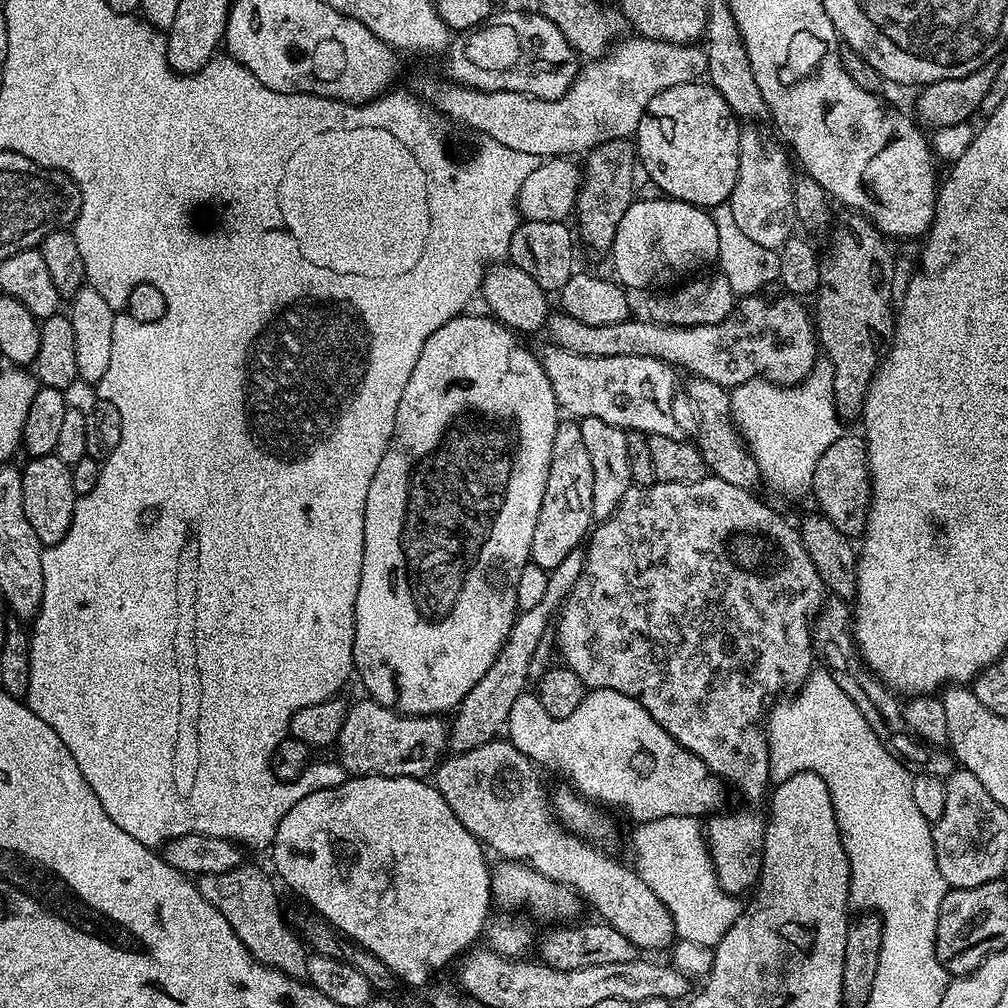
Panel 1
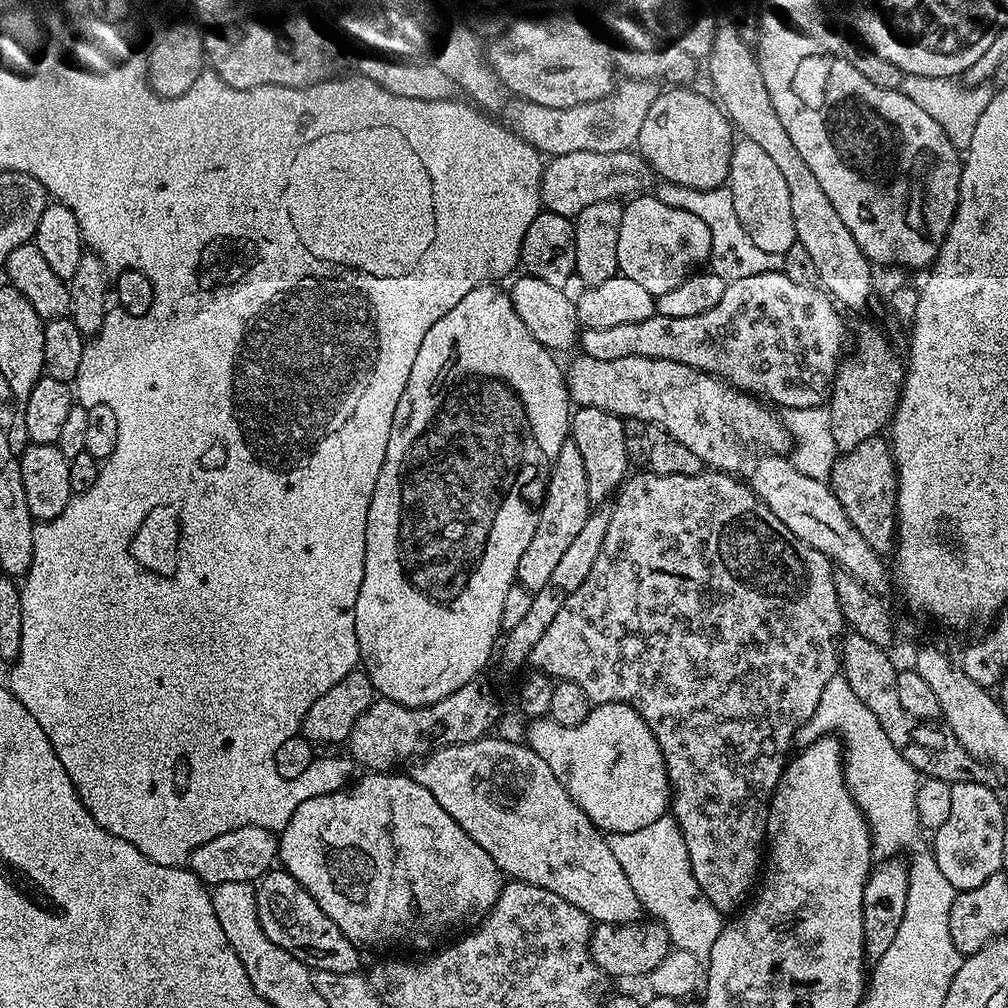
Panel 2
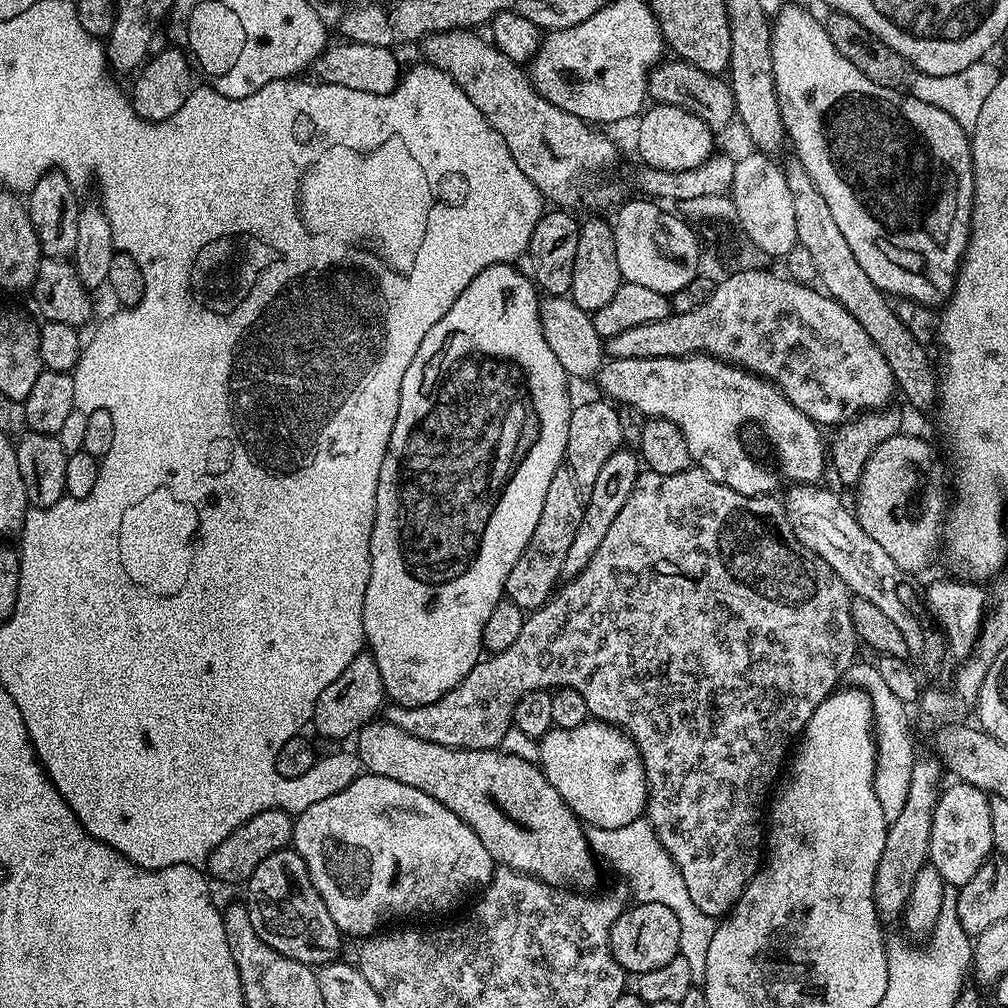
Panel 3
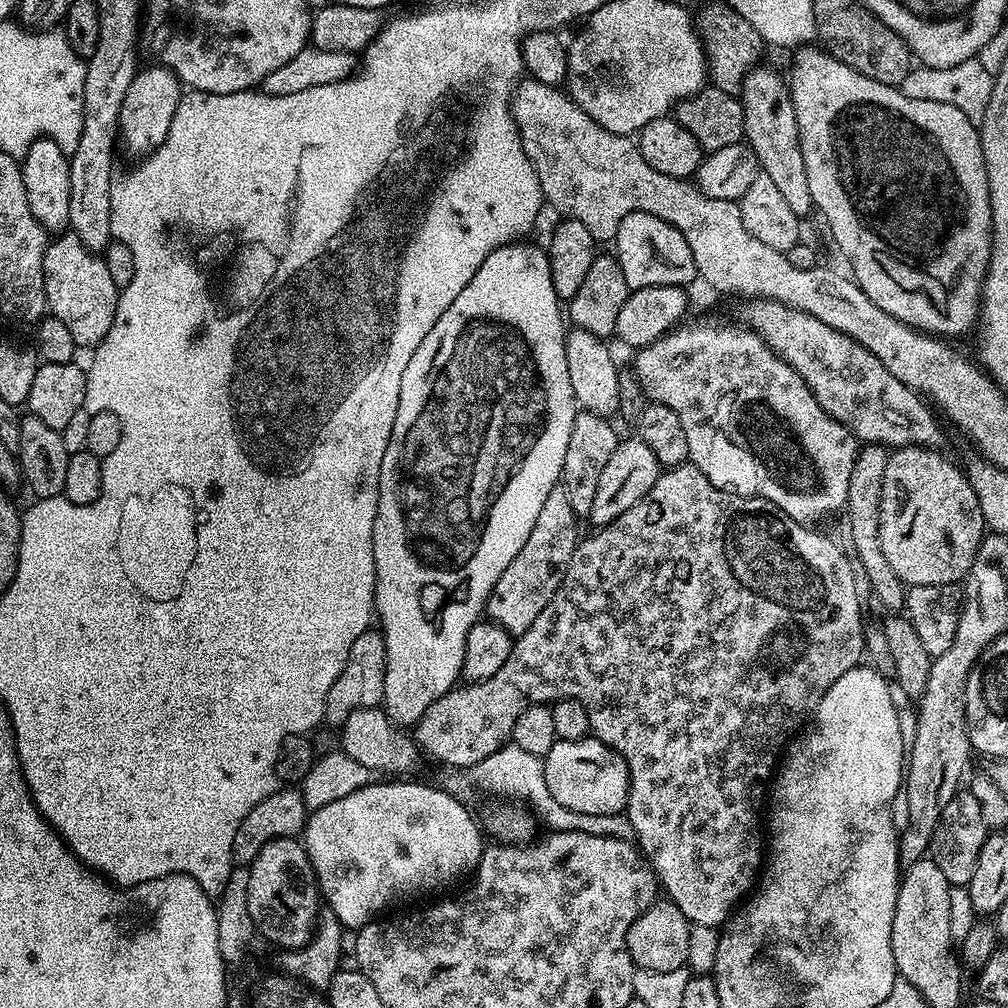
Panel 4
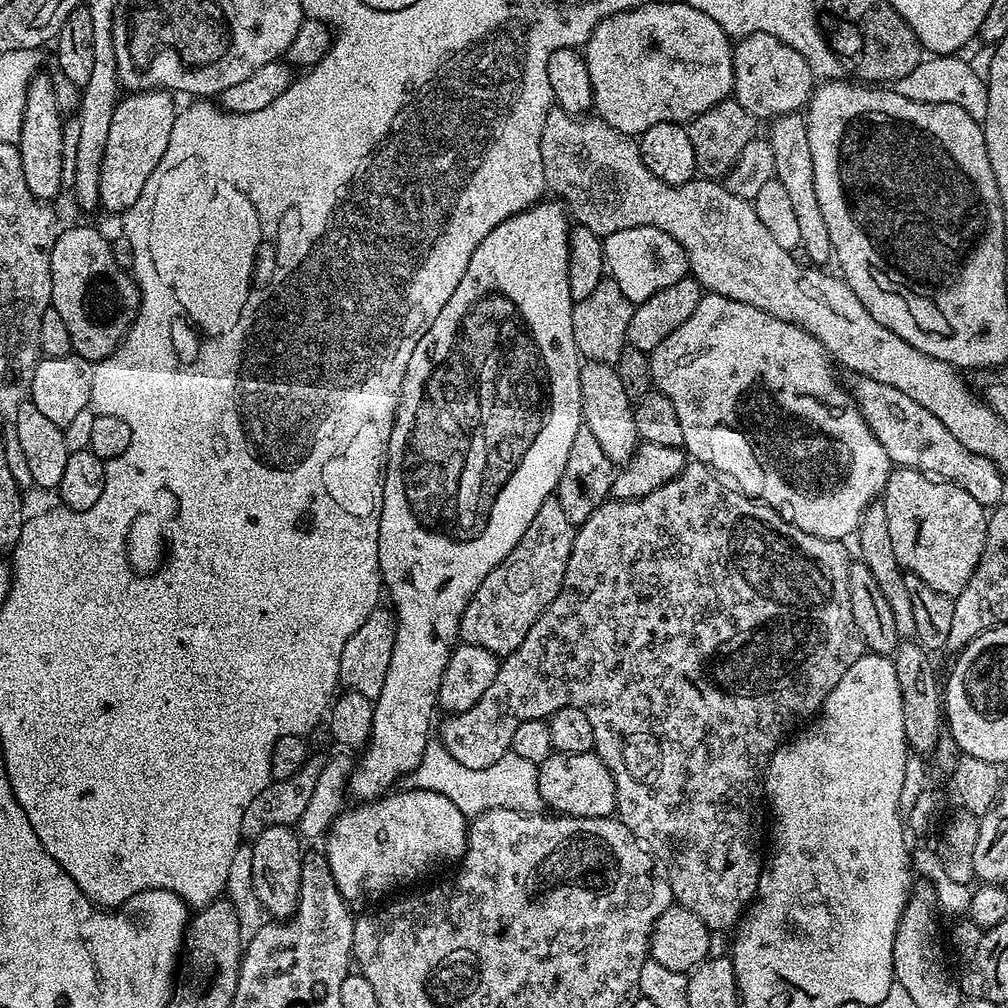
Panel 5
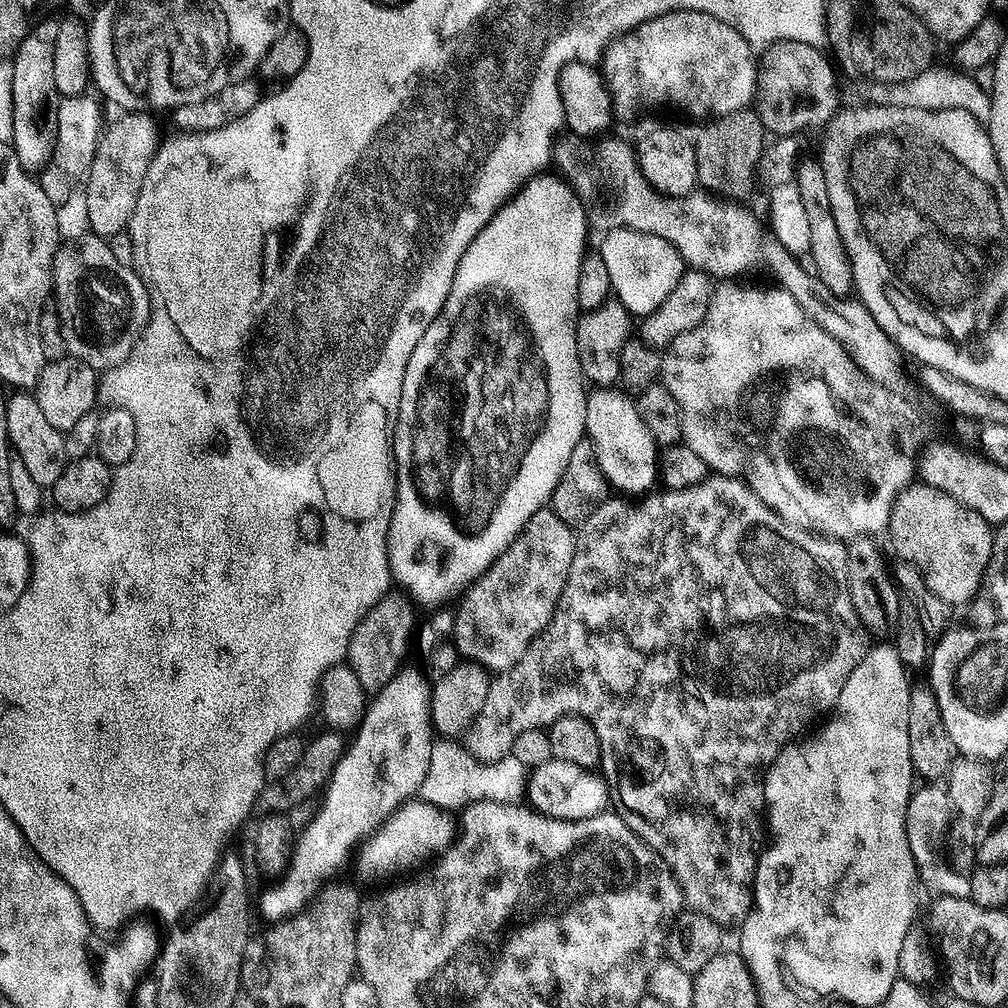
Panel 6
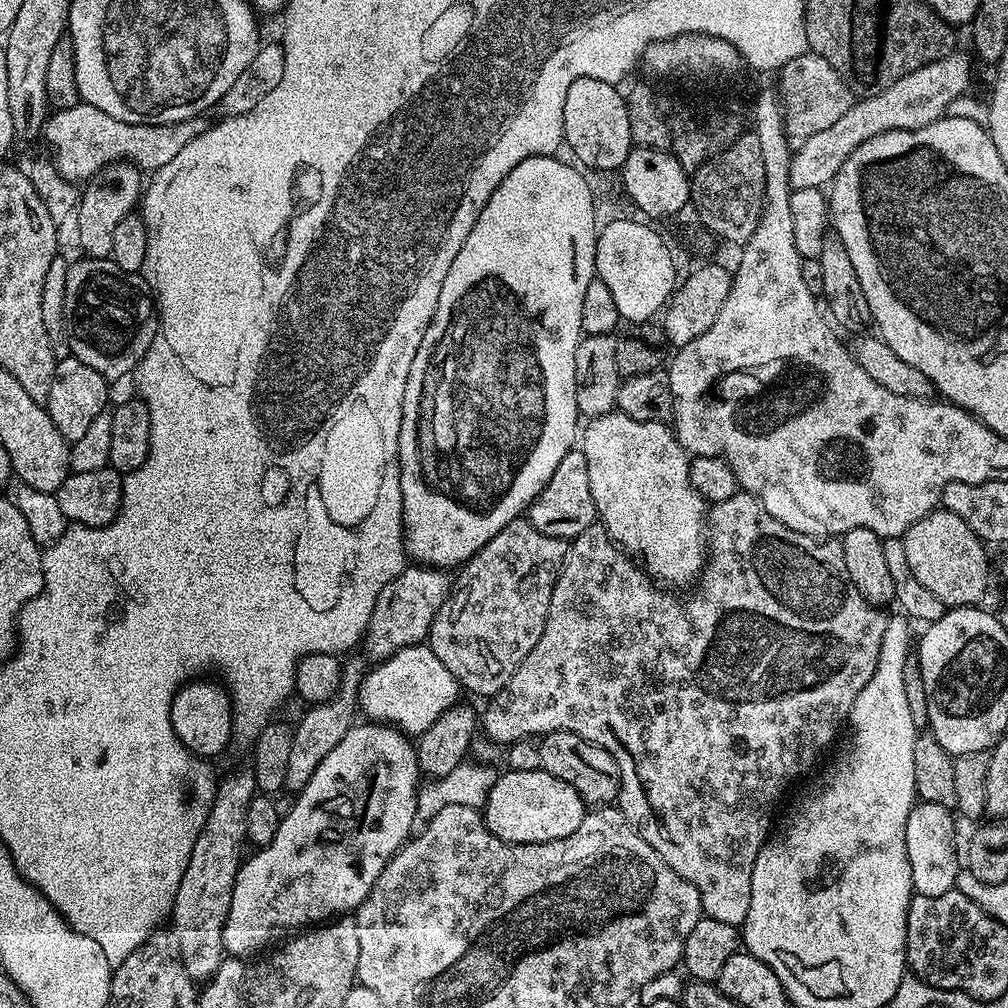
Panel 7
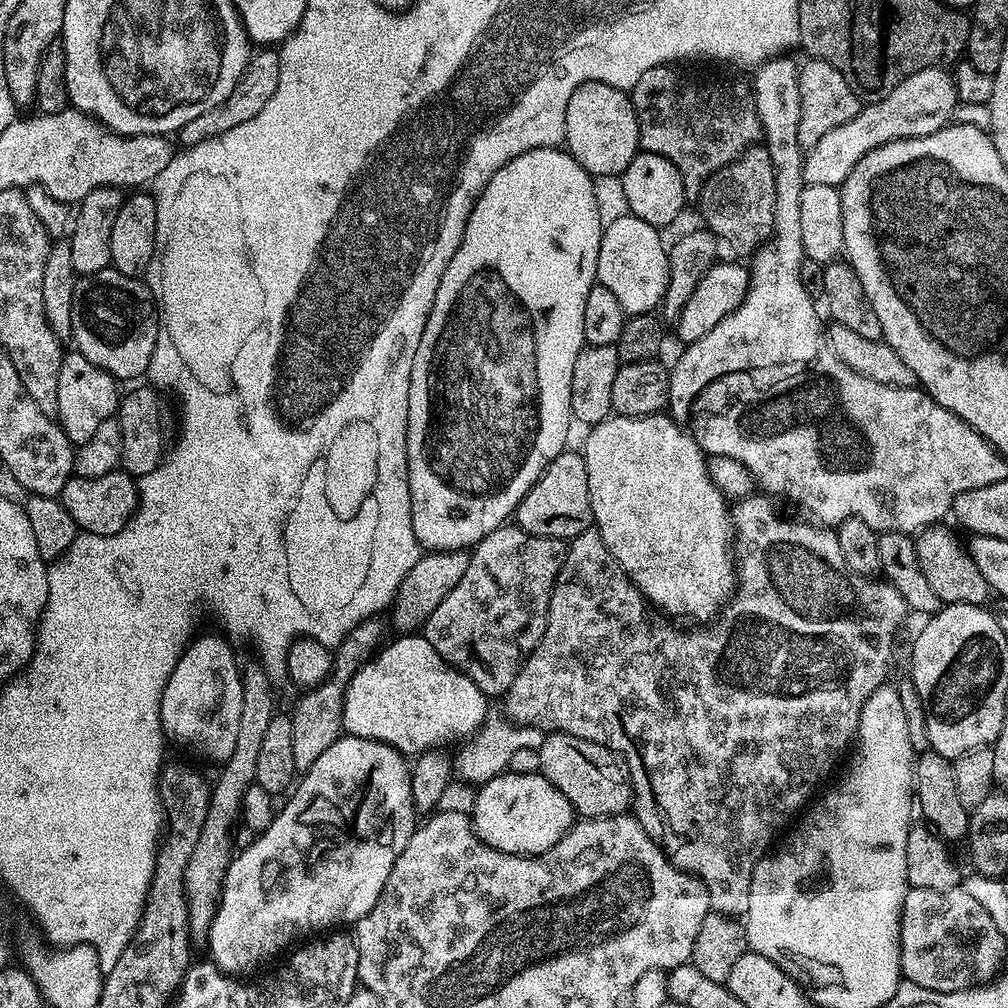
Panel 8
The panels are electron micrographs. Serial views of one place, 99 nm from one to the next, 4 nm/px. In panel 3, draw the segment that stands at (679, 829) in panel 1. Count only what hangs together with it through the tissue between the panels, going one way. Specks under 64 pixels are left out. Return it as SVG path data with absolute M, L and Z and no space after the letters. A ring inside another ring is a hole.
M641 818L630 822L630 826L618 826L614 829L589 824L584 828L584 833L593 853L601 861L609 860L624 875L625 882L632 887L639 903L659 902L661 906L670 906L670 910L678 914L679 956L686 958L686 963L690 966L693 985L703 985L706 978L706 958L718 920L710 914L702 914L702 910L694 906L690 890L686 890L686 882L682 882L682 874L678 866L674 866L674 858L666 854L666 846L662 846L662 842L658 840L658 834L652 829L649 820Z

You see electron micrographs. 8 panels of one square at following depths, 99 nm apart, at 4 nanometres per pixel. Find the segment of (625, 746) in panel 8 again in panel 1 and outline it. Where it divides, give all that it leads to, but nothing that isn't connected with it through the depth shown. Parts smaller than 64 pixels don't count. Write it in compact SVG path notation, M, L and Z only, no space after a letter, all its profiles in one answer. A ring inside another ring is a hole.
M711 474L689 484L657 482L626 490L626 498L622 498L616 513L609 520L599 521L591 529L586 540L584 569L578 582L574 582L574 590L570 590L568 599L564 601L554 628L554 644L558 649L559 659L561 656L564 659L561 661L572 668L578 678L582 678L585 689L618 690L618 694L626 694L637 700L650 714L650 718L654 718L654 722L658 722L658 726L662 726L666 734L670 734L670 738L674 738L686 750L690 750L690 754L700 758L715 776L731 787L733 784L748 800L760 800L763 796L765 799L770 788L768 734L762 723L766 716L766 705L789 690L799 689L812 673L812 622L826 599L824 580L818 570L814 570L814 562L810 562L810 554L806 554L806 546L802 546L799 531L793 525L791 528L770 505L763 504L756 494L746 488L730 486L730 482L722 482L722 478ZM363 698L349 707L342 734L334 745L340 751L338 761L349 777L405 776L428 778L442 757L449 751L449 725L440 716L406 716L393 708L382 706L371 698ZM736 808L733 812L721 810L706 820L708 852L712 856L712 866L724 892L737 898L743 892L757 887L764 866L764 834L766 816L756 808Z

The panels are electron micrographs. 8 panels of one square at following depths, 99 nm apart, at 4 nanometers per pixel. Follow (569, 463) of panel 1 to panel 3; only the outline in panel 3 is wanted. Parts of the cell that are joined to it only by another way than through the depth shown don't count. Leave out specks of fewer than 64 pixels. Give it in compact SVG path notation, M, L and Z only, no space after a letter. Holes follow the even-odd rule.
M562 466L550 478L550 487L546 490L546 502L542 502L542 514L538 517L538 526L534 526L534 534L522 550L522 558L514 562L514 570L506 578L504 596L520 608L535 610L548 603L557 591L562 580L562 566L566 563L566 554L574 543L574 534L582 522L585 497L580 495L578 482L574 482L574 474Z

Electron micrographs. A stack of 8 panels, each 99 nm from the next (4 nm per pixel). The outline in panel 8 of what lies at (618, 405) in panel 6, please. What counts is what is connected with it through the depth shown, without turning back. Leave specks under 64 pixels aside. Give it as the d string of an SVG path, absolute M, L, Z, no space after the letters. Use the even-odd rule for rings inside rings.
M668 414L654 416L618 416L603 420L600 424L593 424L587 429L588 437L584 440L582 455L586 462L586 482L590 486L590 510L592 523L600 531L602 542L614 554L618 566L630 578L630 582L637 588L651 607L659 610L665 617L677 618L685 616L688 620L711 621L723 609L724 605L732 599L738 587L738 568L734 563L734 527L729 501L714 484L708 473L706 453L696 443L695 436L684 432L676 424L677 421Z

